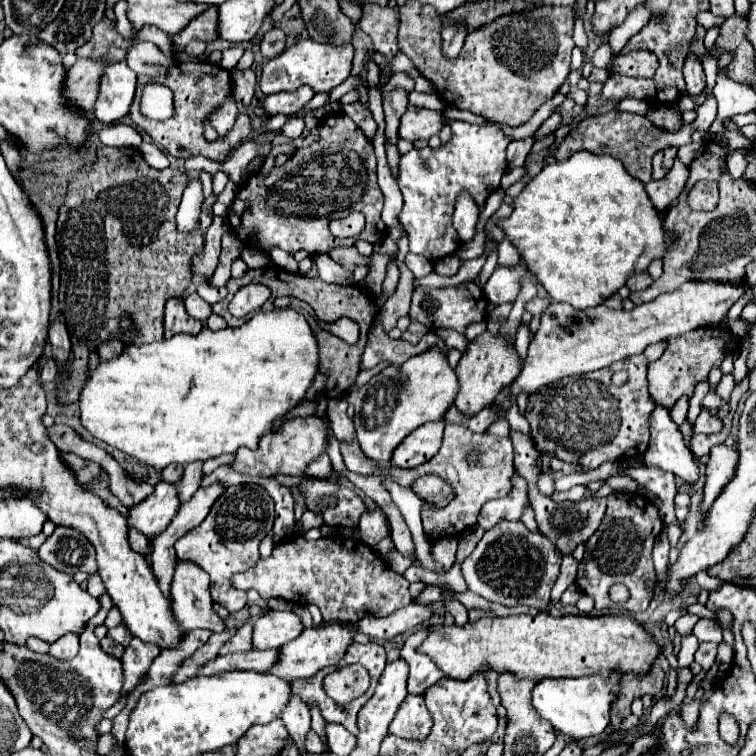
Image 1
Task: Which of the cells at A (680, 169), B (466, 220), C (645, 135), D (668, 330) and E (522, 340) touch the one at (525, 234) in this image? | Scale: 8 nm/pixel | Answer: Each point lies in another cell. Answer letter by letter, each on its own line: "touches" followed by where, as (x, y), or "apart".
A: touches (650, 200)
B: apart
C: touches (608, 155)
D: touches (574, 306)
E: apart

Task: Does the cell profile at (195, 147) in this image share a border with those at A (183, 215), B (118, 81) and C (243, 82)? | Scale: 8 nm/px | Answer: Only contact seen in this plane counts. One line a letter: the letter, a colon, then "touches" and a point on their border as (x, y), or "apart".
A: apart
B: touches (131, 105)
C: touches (232, 83)

